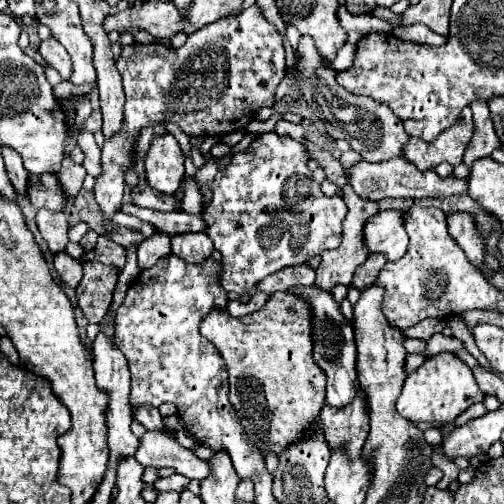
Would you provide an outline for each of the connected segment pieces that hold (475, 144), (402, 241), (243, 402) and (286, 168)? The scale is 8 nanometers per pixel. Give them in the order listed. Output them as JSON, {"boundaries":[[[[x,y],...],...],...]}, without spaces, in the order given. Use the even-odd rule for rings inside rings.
{"boundaries":[[[[475,102],[475,104],[471,104],[471,110],[473,110],[475,132],[473,132],[473,138],[471,138],[471,142],[469,142],[467,150],[465,150],[465,156],[463,156],[463,162],[467,164],[467,168],[471,168],[473,160],[485,158],[493,150],[501,148],[501,140],[495,134],[487,102]]],[[[383,210],[367,220],[365,242],[369,252],[383,252],[387,260],[399,260],[407,252],[405,214],[405,210]]],[[[275,292],[261,310],[243,318],[231,318],[225,310],[211,310],[201,320],[201,334],[215,344],[229,372],[229,400],[237,410],[247,436],[263,454],[279,454],[285,446],[297,440],[303,428],[317,420],[325,402],[325,376],[313,362],[311,342],[311,308],[297,296]]],[[[267,132],[255,138],[247,150],[237,152],[223,172],[217,172],[213,182],[213,200],[203,208],[201,216],[207,222],[205,232],[213,240],[215,248],[223,254],[221,284],[227,292],[245,294],[265,276],[285,266],[303,264],[323,250],[339,246],[341,222],[347,216],[347,204],[341,196],[325,196],[321,192],[321,186],[315,182],[313,170],[309,170],[307,162],[309,154],[301,142],[293,140],[291,136]]]]}

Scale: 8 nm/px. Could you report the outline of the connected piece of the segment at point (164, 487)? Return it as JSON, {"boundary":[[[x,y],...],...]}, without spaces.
{"boundary":[[[173,474],[173,476],[167,476],[167,478],[161,478],[155,482],[155,490],[159,492],[169,492],[169,490],[175,490],[175,492],[183,492],[187,486],[189,486],[189,478],[187,476],[179,476],[179,474]]]}

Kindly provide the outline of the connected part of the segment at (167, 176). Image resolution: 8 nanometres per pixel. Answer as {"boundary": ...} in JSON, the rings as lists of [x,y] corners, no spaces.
{"boundary":[[[171,132],[155,134],[145,158],[145,172],[149,186],[163,194],[175,194],[185,174],[183,162],[185,154],[177,138]]]}

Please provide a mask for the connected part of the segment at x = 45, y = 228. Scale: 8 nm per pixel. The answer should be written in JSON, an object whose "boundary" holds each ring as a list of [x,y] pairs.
{"boundary":[[[47,210],[37,212],[37,226],[41,236],[47,240],[51,252],[61,252],[67,246],[67,218],[65,214],[55,214]]]}

